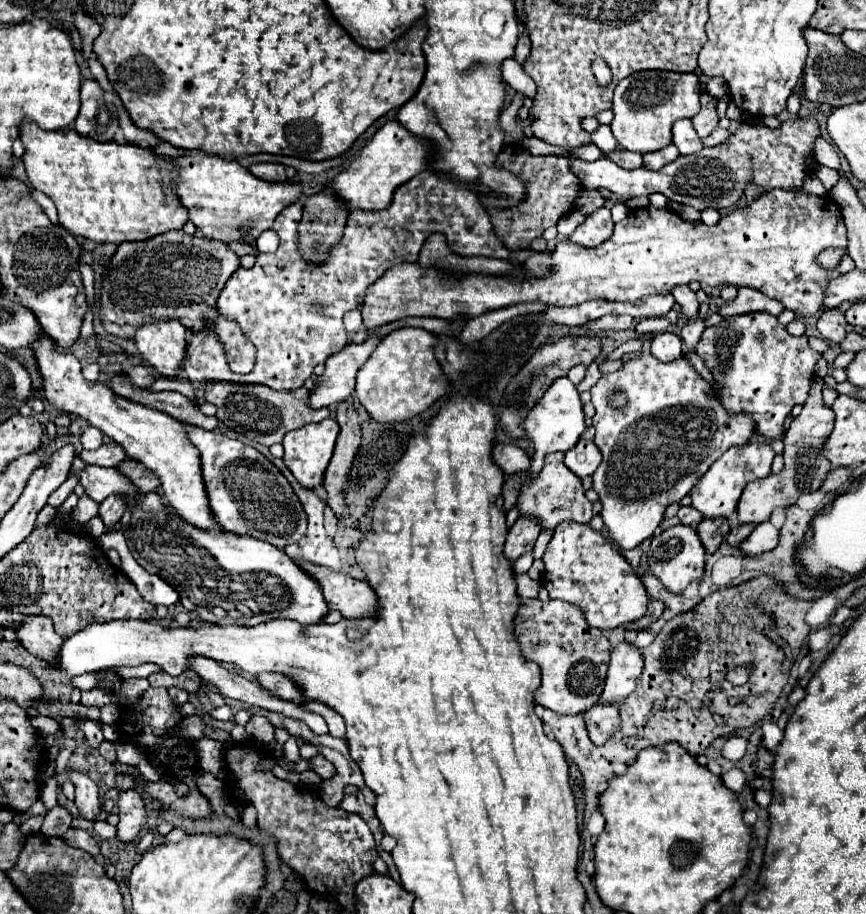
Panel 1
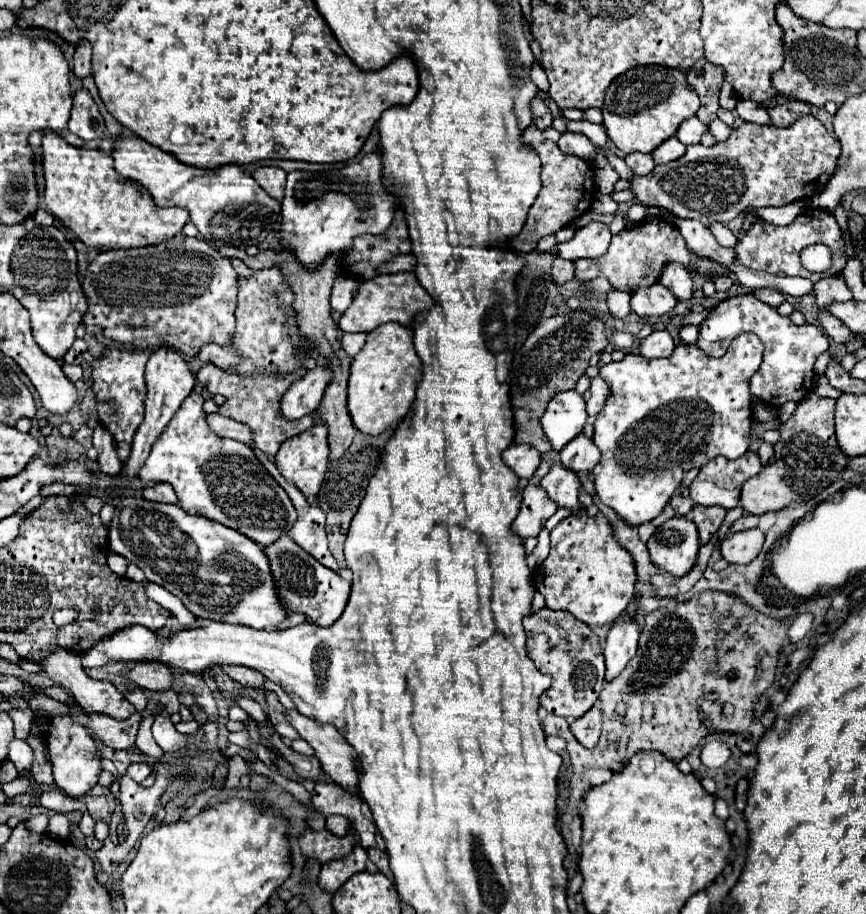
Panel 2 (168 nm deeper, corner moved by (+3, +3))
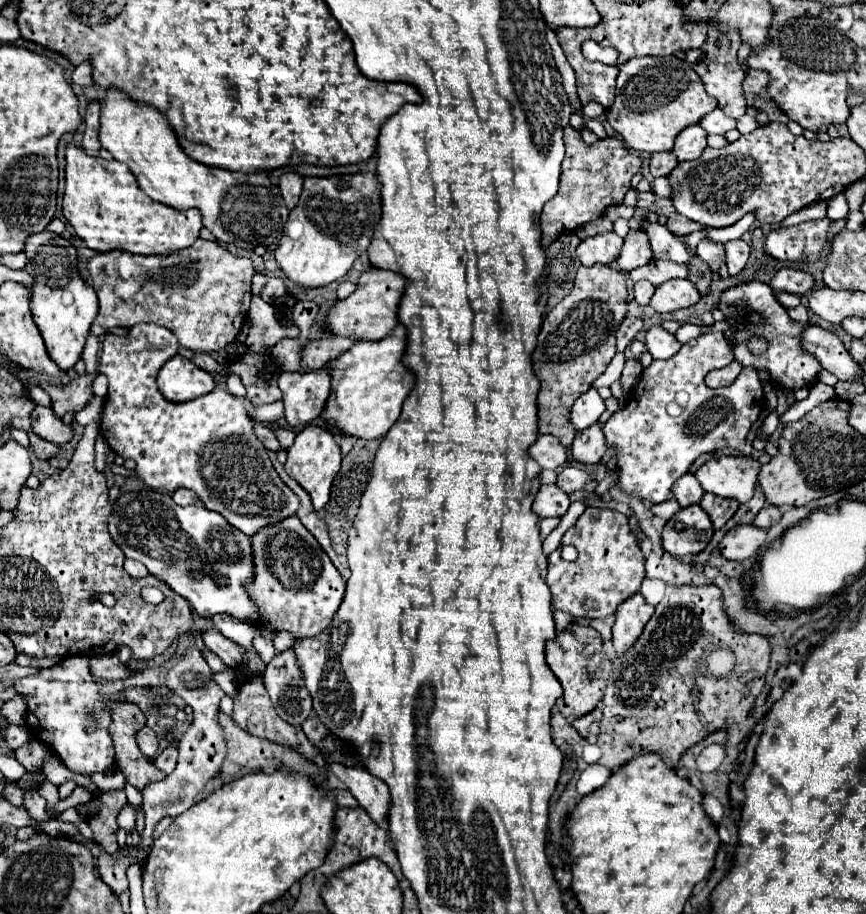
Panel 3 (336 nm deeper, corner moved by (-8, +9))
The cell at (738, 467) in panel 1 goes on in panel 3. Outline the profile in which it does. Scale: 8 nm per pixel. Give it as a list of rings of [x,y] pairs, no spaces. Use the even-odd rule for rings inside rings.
[[[723,455],[703,463],[695,471],[695,477],[705,491],[745,503],[753,497],[759,469],[761,469],[759,461],[751,457]]]

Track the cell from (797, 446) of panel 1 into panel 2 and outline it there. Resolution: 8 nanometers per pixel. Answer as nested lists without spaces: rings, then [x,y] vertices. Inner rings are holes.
[[[806,395],[792,417],[780,425],[780,441],[774,445],[776,461],[766,465],[758,475],[748,479],[742,487],[740,505],[750,515],[780,511],[796,501],[808,501],[840,479],[848,457],[840,451],[834,437],[834,405],[836,399]]]

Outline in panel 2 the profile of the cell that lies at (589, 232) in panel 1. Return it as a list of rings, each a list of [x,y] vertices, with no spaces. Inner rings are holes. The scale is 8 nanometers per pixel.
[[[588,223],[578,229],[574,237],[566,243],[558,243],[558,255],[564,259],[580,259],[580,257],[600,257],[608,251],[612,233],[606,223]]]

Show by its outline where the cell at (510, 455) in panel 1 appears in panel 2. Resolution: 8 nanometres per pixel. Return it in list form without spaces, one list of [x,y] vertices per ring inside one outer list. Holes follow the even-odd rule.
[[[510,445],[502,453],[502,459],[518,477],[530,479],[540,463],[540,453],[528,445]]]

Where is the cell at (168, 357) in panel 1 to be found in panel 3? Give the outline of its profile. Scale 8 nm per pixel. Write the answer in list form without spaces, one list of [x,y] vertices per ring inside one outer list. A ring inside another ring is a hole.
[[[175,355],[161,367],[157,385],[169,401],[189,401],[211,393],[215,389],[215,379],[189,359]]]

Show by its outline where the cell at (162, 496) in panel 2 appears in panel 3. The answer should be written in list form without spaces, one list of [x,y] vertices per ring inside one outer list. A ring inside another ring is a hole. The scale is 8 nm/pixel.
[[[179,489],[173,493],[173,499],[179,503],[179,505],[195,505],[199,503],[199,497],[191,491],[185,491],[185,489]]]

